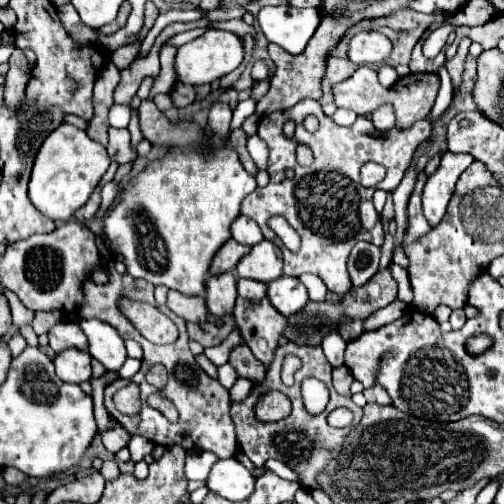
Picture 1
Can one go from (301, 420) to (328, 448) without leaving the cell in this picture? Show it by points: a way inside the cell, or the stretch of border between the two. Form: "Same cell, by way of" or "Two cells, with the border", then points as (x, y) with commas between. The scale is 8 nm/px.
Same cell, by way of (313, 436)

